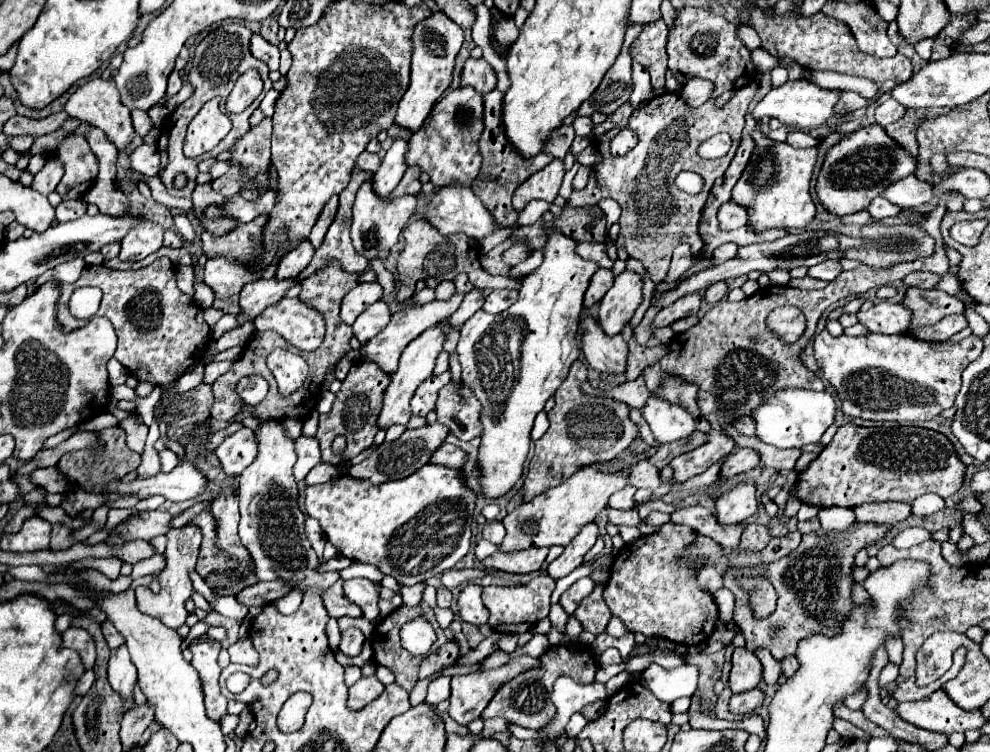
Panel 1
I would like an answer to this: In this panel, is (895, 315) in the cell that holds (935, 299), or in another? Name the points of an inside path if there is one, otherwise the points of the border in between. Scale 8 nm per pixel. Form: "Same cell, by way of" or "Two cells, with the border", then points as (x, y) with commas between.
Two cells, with the border (900, 303), (902, 304), (902, 307), (907, 307), (910, 310), (910, 313), (913, 315), (913, 319), (910, 321), (909, 332)

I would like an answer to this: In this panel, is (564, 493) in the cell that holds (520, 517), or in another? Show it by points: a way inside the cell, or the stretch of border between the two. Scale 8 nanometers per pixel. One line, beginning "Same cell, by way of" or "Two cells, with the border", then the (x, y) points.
Same cell, by way of (542, 505)

